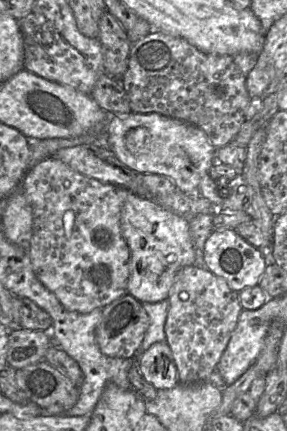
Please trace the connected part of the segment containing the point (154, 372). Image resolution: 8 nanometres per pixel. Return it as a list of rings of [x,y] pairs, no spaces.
[[[166,341],[152,344],[137,361],[142,376],[157,390],[170,389],[179,384],[177,367]]]

